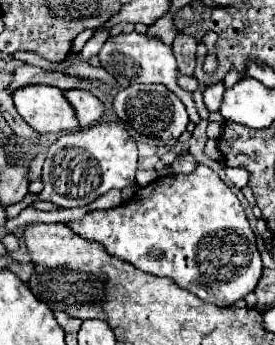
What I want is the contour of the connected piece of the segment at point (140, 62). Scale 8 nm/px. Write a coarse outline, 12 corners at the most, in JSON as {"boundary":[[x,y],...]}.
{"boundary":[[138,32],[110,36],[102,68],[120,86],[164,84],[198,116],[192,94],[176,84],[170,46]]}

